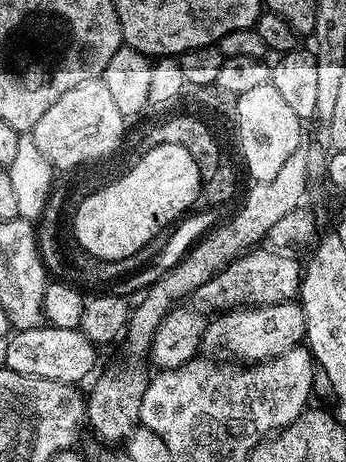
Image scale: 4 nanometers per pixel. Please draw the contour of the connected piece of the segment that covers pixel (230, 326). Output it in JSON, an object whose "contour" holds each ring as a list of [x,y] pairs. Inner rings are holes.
{"contour":[[[283,301],[277,305],[254,305],[243,309],[230,309],[213,316],[204,332],[202,349],[208,355],[229,353],[236,363],[259,363],[290,351],[305,340],[306,315],[295,301]]]}

